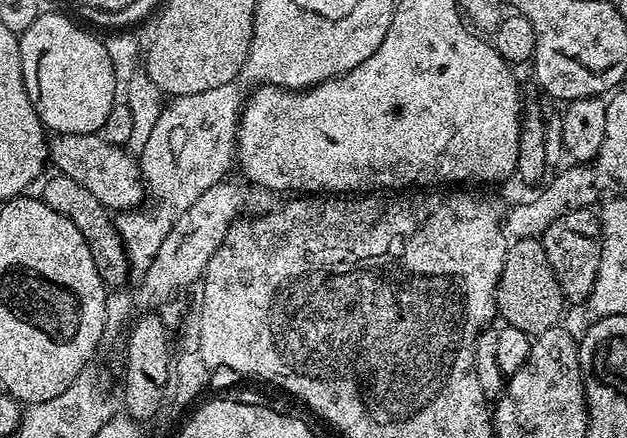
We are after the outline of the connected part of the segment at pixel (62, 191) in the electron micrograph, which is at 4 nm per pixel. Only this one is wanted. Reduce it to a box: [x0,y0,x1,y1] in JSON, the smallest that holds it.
[40,174,132,289]

